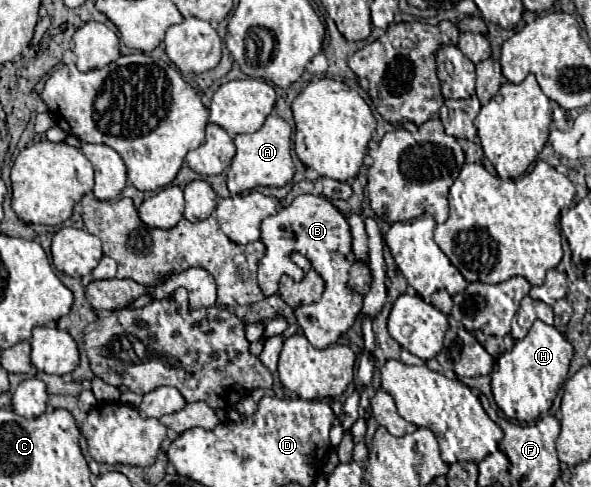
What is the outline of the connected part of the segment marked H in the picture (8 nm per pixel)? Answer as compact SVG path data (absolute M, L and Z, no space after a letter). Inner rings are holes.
M536 320L524 340L518 340L510 352L496 358L492 372L492 394L498 408L518 422L534 422L548 414L560 386L568 378L568 366L572 360L570 342L550 324Z

